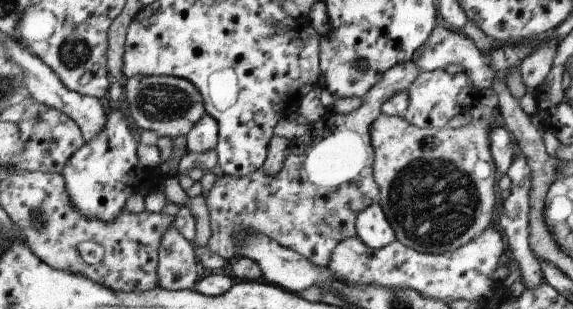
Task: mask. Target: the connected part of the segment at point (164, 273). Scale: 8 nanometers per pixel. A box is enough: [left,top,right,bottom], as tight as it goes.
[157,223,197,290]

